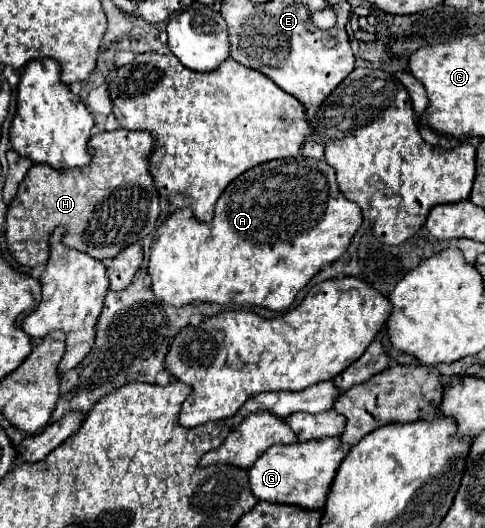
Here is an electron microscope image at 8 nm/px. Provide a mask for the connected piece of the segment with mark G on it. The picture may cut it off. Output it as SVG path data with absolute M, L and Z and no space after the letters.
M340 437L312 439L294 445L272 445L252 467L250 467L250 489L260 501L300 505L304 509L322 509L336 469L350 451Z

